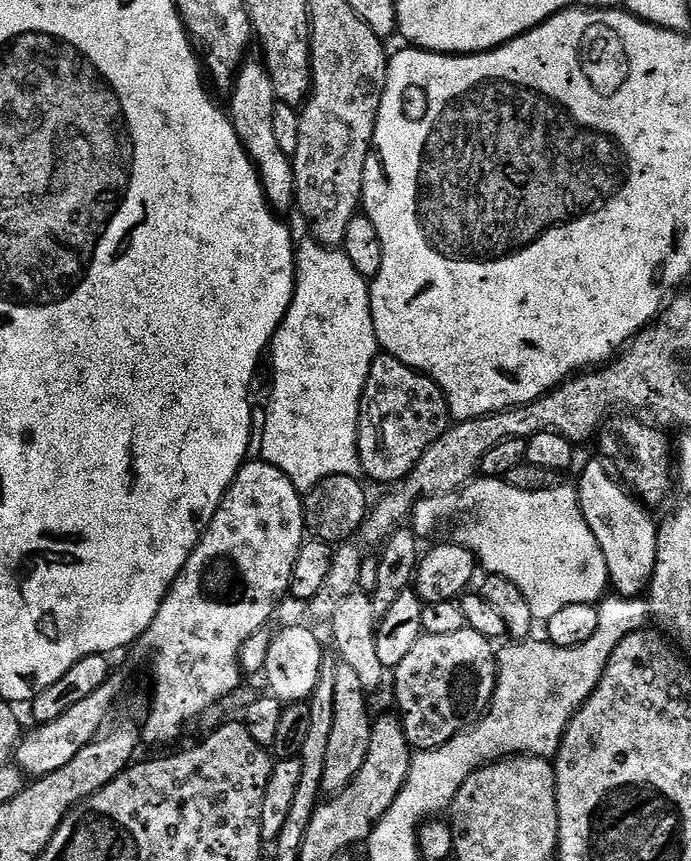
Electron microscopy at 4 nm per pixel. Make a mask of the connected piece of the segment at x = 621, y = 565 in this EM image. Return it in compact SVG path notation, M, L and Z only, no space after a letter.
M595 459L581 470L580 481L574 484L580 509L594 538L598 538L615 595L643 597L652 586L658 558L657 521L652 521L651 511L621 483L611 467L603 459Z

